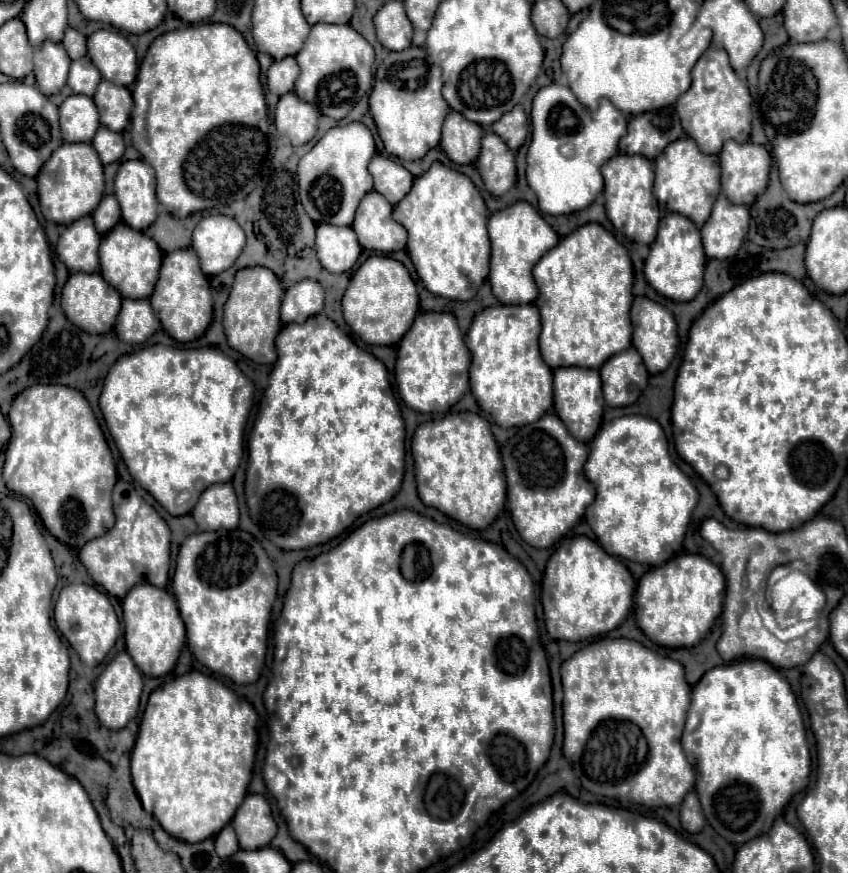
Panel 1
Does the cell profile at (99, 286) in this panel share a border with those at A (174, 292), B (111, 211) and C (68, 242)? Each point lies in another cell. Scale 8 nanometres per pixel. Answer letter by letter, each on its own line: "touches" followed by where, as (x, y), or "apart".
A: apart
B: apart
C: touches (84, 272)

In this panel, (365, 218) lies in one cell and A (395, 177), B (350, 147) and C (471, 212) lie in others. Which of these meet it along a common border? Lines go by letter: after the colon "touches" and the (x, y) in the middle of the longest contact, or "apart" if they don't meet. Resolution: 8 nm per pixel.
A: touches (383, 196)
B: touches (358, 205)
C: touches (402, 226)

